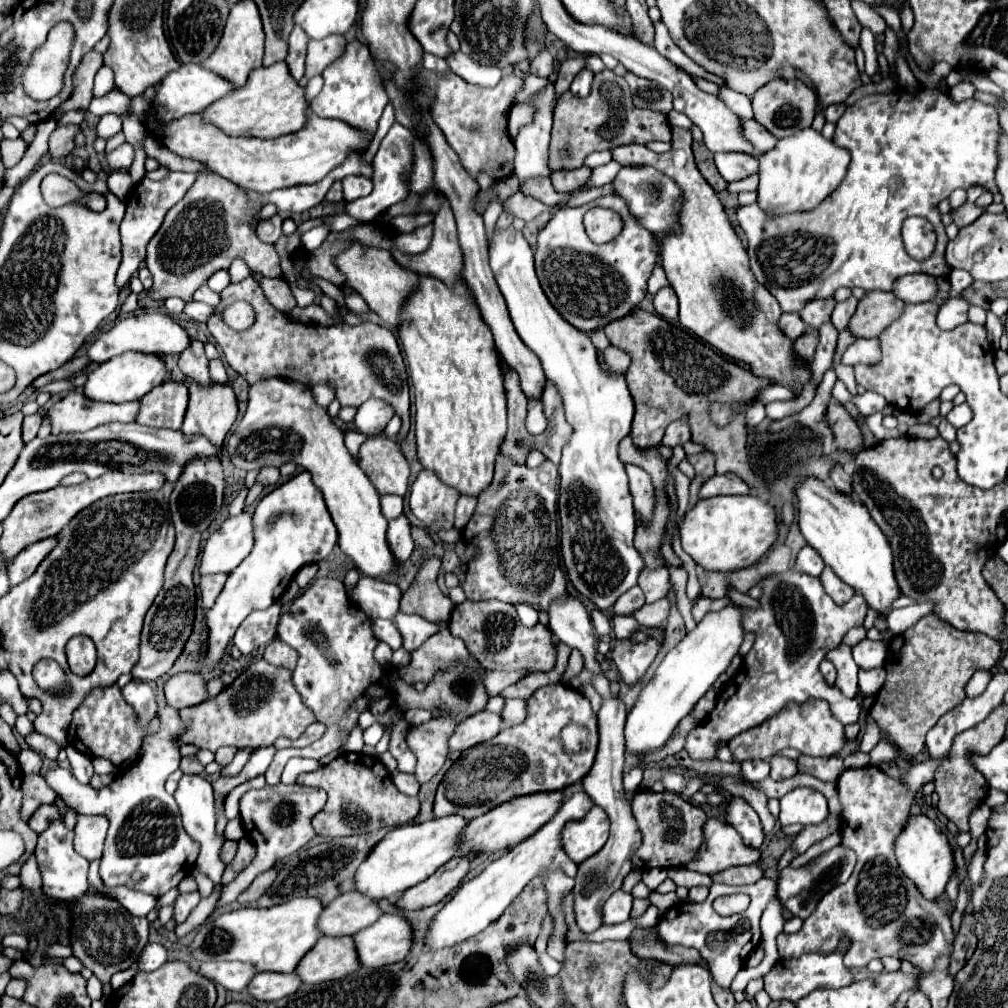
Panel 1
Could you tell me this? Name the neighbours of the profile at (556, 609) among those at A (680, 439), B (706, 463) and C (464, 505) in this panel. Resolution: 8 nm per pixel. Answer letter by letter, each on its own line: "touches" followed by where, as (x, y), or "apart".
A: apart
B: apart
C: apart

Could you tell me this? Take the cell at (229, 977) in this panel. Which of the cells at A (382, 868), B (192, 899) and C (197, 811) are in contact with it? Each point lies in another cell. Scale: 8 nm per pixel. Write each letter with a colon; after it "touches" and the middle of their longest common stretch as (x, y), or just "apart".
A: apart
B: apart
C: apart

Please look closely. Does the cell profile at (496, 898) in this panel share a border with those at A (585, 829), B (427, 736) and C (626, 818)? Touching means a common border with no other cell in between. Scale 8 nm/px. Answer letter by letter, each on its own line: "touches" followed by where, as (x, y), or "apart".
A: touches (562, 836)
B: apart
C: touches (589, 796)

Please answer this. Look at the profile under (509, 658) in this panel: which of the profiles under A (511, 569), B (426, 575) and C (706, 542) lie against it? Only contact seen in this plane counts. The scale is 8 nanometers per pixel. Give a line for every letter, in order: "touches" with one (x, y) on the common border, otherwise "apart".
A: touches (490, 599)
B: touches (450, 613)
C: apart

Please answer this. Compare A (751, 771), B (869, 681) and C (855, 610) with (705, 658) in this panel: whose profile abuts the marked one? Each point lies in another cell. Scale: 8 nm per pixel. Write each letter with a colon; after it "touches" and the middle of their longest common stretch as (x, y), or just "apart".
A: apart
B: apart
C: touches (743, 620)

